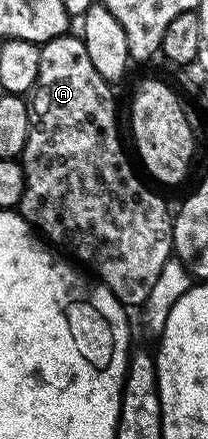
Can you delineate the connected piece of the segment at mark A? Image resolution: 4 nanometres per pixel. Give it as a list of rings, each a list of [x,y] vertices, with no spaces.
[[[74,33],[58,35],[42,44],[39,52],[41,53],[41,69],[37,73],[35,89],[29,95],[29,137],[25,141],[25,149],[21,156],[23,195],[19,199],[17,210],[44,240],[50,241],[56,248],[64,247],[65,250],[72,251],[88,267],[86,270],[98,282],[106,285],[113,293],[113,297],[117,297],[117,301],[124,307],[128,309],[142,308],[143,302],[146,301],[149,292],[153,289],[153,284],[157,282],[158,275],[161,274],[161,265],[165,265],[165,261],[172,258],[173,255],[172,208],[167,208],[166,201],[157,192],[150,191],[139,180],[140,172],[138,170],[135,172],[131,168],[131,163],[127,160],[126,153],[123,152],[123,139],[119,136],[119,115],[115,112],[115,95],[111,92],[114,91],[112,84],[108,83],[105,77],[101,77],[101,73],[97,73],[97,69],[93,66],[93,61],[89,61],[89,49],[85,49],[85,41]]]

